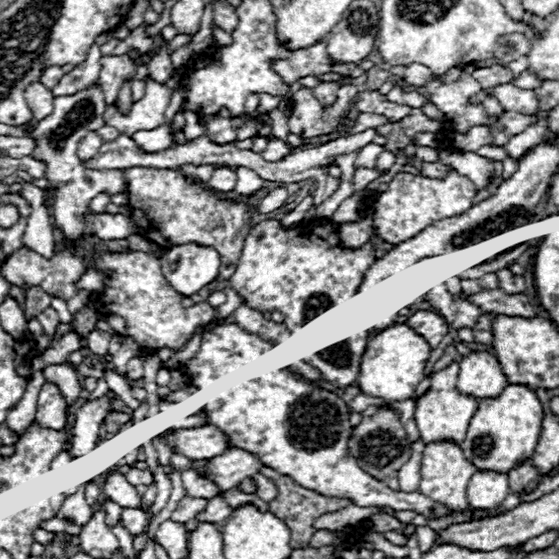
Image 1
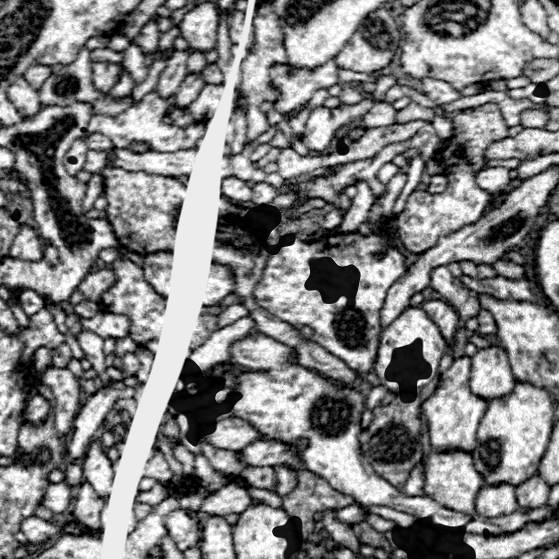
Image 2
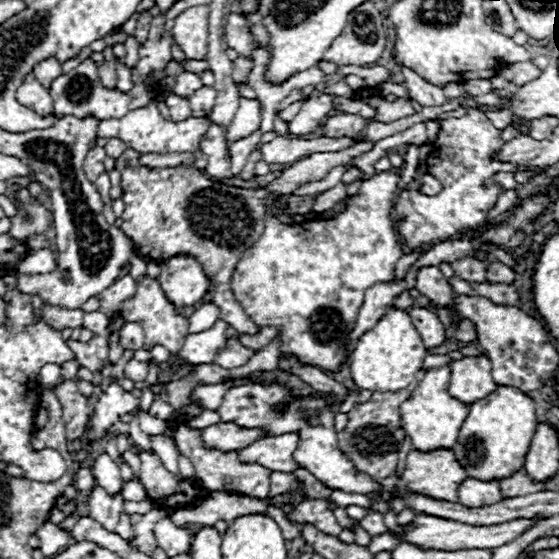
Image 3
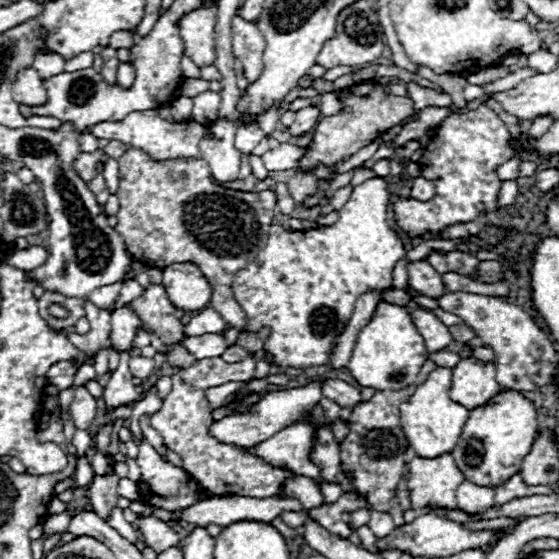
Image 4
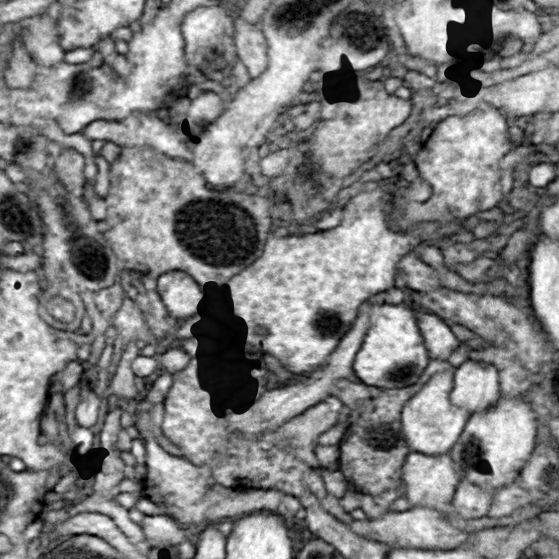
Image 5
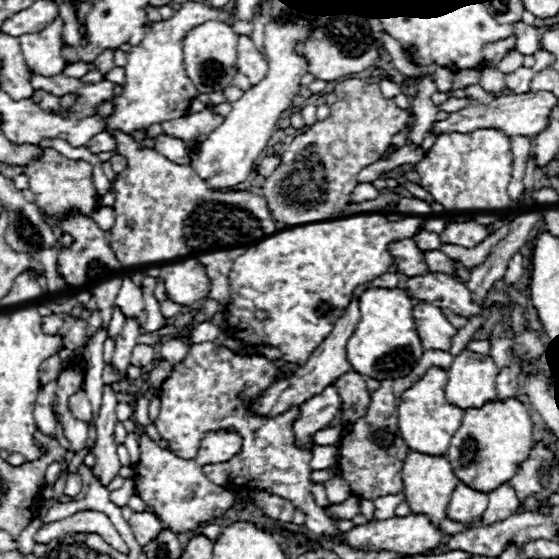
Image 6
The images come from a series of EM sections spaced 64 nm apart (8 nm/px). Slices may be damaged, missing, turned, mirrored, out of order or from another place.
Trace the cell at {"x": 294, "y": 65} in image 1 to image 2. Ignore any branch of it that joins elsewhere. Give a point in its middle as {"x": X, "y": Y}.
{"x": 298, "y": 87}

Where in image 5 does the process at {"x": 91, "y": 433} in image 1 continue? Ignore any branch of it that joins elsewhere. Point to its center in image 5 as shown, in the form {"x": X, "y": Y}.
{"x": 124, "y": 384}

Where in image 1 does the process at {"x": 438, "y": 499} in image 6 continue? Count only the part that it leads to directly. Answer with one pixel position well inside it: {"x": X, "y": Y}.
{"x": 446, "y": 472}

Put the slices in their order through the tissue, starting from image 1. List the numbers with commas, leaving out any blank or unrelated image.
1, 2, 3, 4, 5, 6

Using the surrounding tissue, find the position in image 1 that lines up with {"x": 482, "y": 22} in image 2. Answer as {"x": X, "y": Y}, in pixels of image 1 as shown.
{"x": 457, "y": 0}

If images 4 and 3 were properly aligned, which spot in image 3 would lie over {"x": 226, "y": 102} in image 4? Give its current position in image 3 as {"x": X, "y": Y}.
{"x": 222, "y": 98}

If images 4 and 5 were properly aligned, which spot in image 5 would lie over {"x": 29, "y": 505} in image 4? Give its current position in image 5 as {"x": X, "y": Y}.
{"x": 27, "y": 503}

